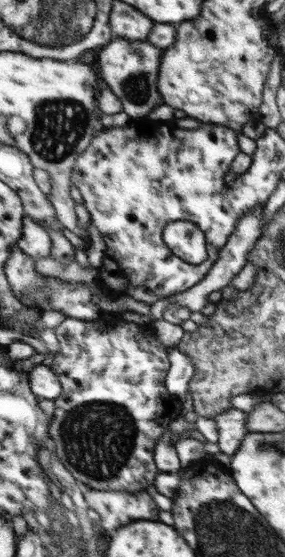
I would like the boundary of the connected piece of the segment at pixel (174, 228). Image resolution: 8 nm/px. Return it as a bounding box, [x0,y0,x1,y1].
[163,221,207,265]

